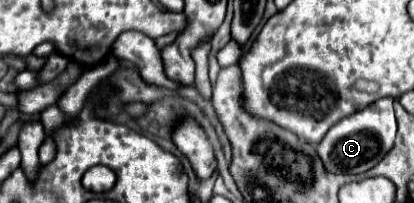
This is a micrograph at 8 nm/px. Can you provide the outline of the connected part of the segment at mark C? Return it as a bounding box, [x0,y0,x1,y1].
[318,98,396,174]

